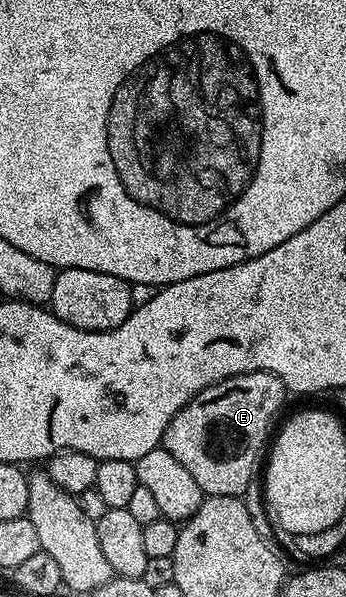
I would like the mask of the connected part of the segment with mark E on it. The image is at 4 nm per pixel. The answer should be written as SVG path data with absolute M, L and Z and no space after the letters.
M242 373L213 383L205 387L205 391L197 394L189 404L181 407L177 415L173 415L163 436L162 448L167 449L169 455L173 455L173 459L177 459L177 463L181 463L185 471L189 471L189 475L193 475L197 487L201 487L204 495L243 497L255 477L255 472L256 477L260 472L261 462L269 445L269 434L272 432L271 420L278 415L279 408L283 405L283 393L285 394L283 380L273 373Z

